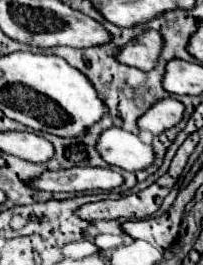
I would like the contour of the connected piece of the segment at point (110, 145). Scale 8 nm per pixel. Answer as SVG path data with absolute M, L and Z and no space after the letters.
M108 128L98 140L100 156L116 168L122 170L146 170L154 162L152 144L142 142L136 134L122 128Z

